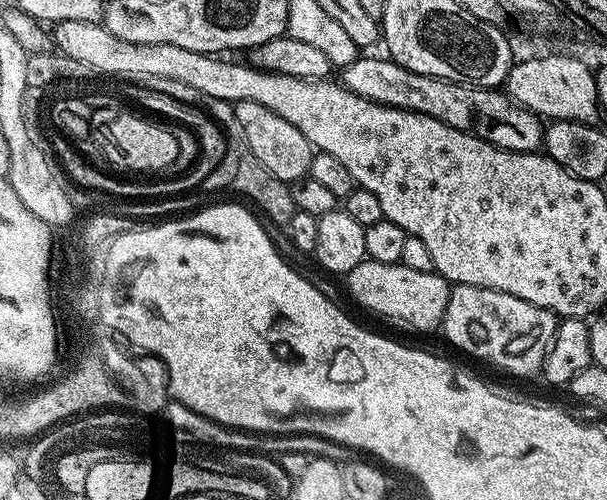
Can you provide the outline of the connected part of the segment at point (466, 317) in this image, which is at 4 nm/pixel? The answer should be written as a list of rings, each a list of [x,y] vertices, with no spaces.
[[[459,283],[451,290],[440,331],[452,346],[478,359],[487,359],[514,375],[530,375],[541,372],[559,322],[559,316],[548,309],[512,297],[512,293]]]

